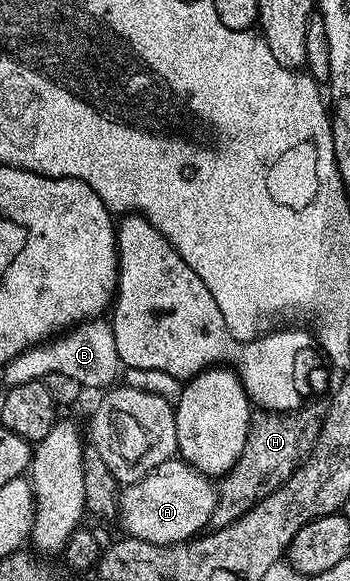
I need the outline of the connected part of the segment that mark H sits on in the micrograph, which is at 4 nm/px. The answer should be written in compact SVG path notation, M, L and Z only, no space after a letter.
M305 404L300 410L286 412L256 409L252 413L245 448L241 448L237 464L233 464L233 468L222 475L218 483L215 511L209 523L212 531L233 524L258 502L285 485L289 476L293 476L293 472L297 472L307 457L315 451L325 413L322 405L315 405Z

